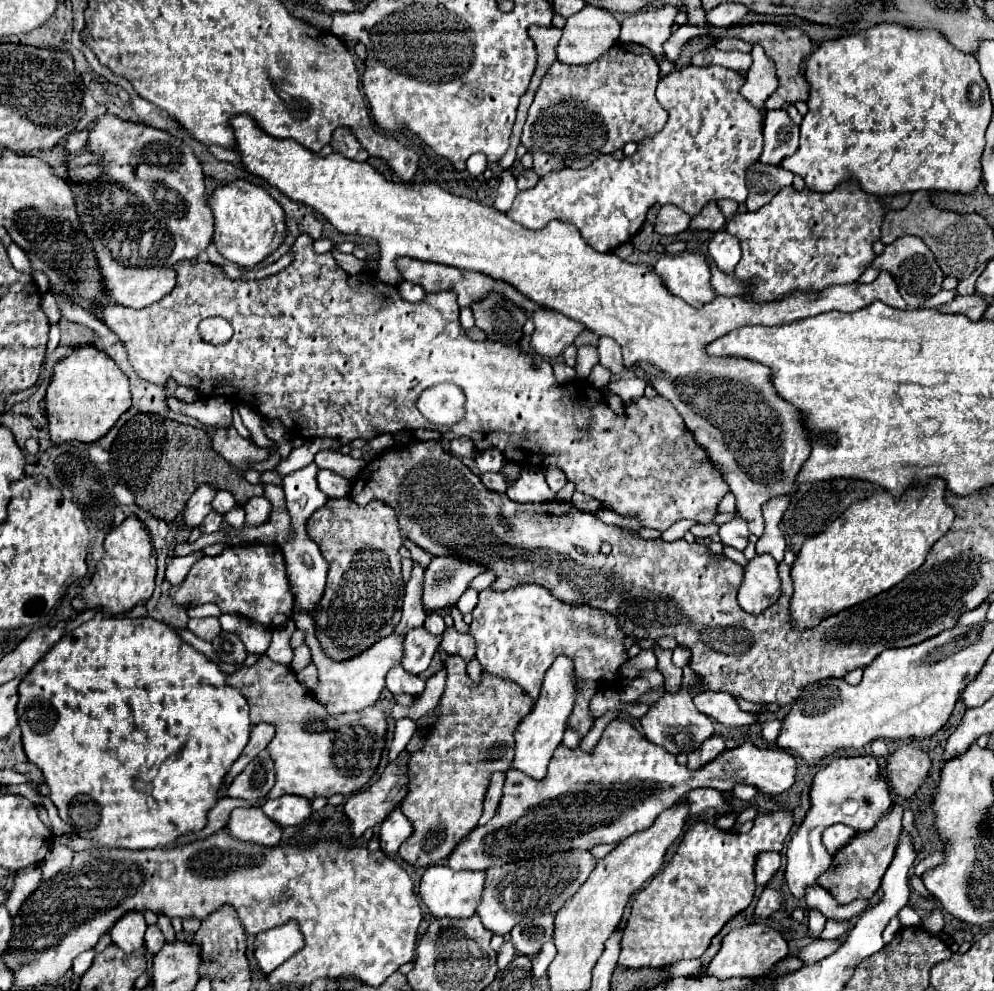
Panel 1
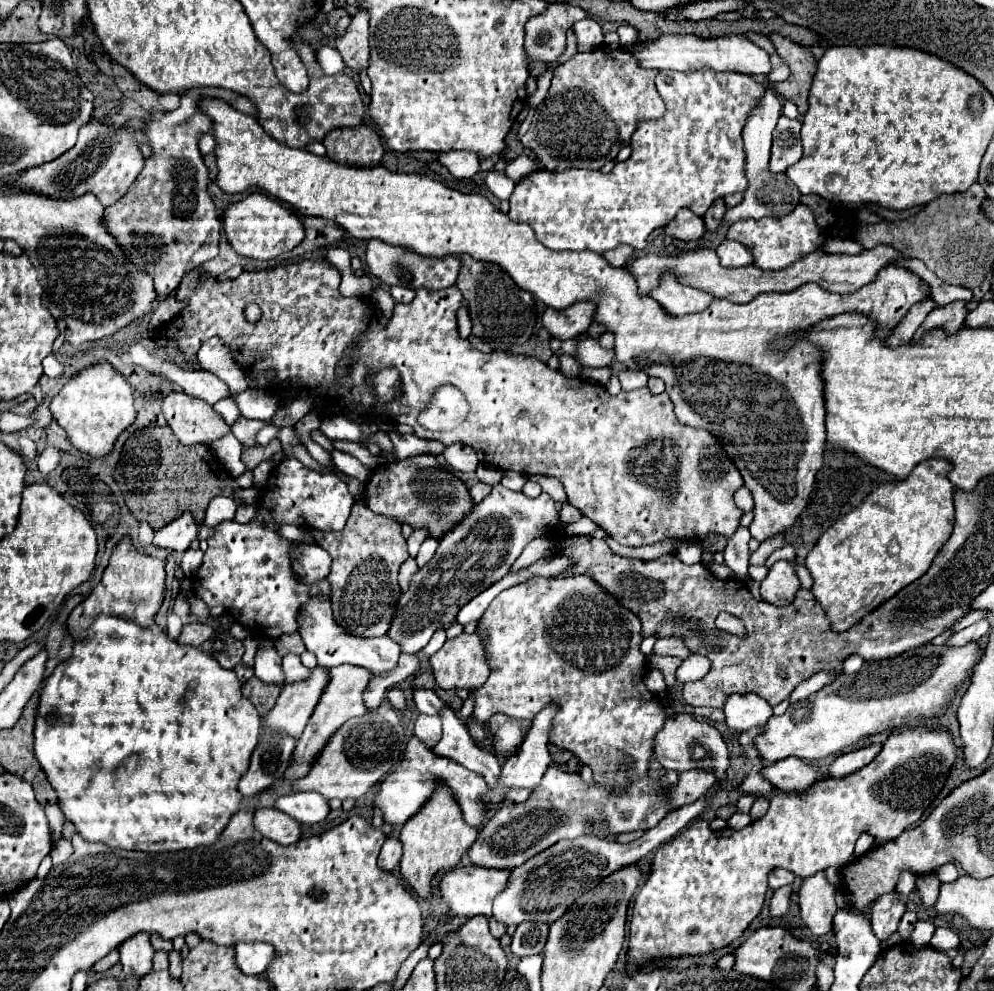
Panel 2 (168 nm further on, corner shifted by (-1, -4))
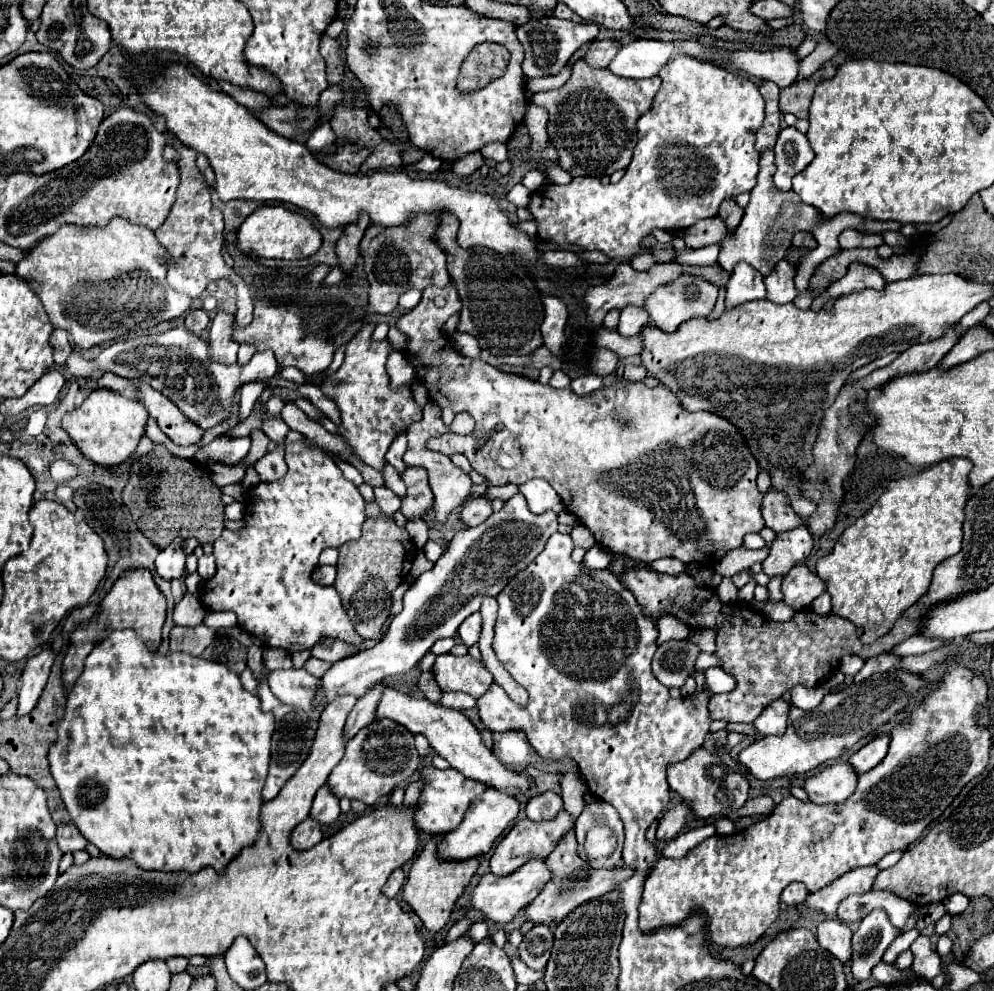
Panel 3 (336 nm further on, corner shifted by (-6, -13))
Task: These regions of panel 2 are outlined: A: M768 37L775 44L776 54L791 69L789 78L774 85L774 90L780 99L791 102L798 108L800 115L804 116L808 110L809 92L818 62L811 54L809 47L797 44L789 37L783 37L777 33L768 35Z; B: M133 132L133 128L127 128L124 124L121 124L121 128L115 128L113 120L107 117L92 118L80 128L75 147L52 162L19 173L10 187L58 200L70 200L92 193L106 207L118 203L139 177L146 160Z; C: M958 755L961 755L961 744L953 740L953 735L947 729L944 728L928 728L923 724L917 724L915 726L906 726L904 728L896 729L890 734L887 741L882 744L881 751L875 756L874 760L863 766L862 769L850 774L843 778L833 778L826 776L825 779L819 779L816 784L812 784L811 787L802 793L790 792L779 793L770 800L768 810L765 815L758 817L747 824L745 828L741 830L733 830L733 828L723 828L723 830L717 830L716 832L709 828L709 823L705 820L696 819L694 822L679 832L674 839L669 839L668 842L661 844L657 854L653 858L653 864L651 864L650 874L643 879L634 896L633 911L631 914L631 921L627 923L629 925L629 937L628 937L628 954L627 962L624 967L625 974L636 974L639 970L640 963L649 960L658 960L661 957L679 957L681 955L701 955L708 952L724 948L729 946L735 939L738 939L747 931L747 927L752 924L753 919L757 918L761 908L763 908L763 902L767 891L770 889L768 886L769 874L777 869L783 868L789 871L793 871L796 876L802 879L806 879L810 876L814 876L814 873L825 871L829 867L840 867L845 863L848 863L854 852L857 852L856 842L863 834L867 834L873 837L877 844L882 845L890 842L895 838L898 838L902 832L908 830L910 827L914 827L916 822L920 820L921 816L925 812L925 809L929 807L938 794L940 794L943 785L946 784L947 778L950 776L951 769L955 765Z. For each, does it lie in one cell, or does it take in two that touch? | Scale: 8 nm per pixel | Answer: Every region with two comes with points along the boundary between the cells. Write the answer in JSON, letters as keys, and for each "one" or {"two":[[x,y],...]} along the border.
{"A":"one","B":"one","C":"one"}

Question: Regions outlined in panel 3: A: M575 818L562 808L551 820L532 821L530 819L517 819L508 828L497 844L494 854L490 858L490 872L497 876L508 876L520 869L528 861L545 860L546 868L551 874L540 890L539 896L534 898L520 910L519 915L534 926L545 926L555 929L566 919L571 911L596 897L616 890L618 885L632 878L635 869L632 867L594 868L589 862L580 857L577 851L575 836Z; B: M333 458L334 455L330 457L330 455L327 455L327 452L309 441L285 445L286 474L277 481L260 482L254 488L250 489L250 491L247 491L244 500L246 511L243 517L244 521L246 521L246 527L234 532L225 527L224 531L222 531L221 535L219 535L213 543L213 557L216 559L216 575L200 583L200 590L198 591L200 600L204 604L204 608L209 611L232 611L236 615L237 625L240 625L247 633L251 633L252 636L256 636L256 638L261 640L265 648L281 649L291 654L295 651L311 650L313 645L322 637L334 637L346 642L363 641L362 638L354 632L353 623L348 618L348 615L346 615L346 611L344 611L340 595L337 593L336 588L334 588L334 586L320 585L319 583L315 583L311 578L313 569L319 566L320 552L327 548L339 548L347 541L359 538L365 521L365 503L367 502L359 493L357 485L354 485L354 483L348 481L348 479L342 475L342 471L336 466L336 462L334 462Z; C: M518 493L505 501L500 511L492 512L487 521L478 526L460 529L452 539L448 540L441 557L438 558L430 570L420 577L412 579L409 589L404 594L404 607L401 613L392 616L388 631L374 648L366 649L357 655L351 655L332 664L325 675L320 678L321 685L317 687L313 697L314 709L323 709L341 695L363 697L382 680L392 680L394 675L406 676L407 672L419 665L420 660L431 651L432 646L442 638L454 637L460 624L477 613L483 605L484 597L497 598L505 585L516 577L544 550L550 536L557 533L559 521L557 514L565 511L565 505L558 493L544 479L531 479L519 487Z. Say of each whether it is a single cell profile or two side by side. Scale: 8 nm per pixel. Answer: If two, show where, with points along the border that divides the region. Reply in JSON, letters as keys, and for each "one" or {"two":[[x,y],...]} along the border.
{"A":{"two":[[573,829],[559,841],[546,860]]},"B":"one","C":{"two":[[518,492],[527,501],[527,505],[534,513],[553,510],[556,514]]}}

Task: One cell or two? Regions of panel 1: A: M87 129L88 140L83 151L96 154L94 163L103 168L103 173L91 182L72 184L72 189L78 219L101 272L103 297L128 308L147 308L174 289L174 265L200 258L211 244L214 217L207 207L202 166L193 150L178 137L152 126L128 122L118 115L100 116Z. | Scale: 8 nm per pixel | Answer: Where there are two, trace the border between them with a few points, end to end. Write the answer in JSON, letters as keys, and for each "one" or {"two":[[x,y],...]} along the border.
{"A":"one"}

